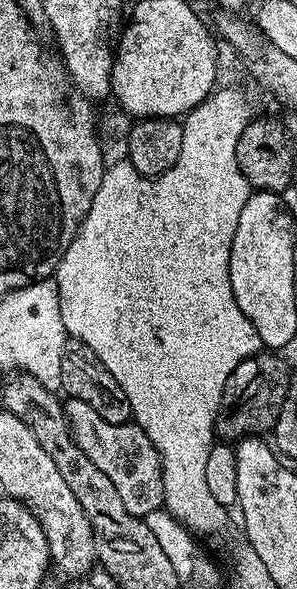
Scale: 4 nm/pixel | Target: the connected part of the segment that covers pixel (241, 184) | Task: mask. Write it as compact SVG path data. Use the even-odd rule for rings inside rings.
M215 88L206 100L200 102L195 109L185 114L181 122L182 134L186 136L186 149L180 147L180 155L174 166L164 171L158 177L145 177L130 165L129 160L122 159L114 166L107 168L102 175L102 182L92 199L92 207L86 217L78 226L78 234L68 243L68 251L60 259L57 271L52 278L58 288L60 299L60 319L66 328L67 338L84 343L94 352L94 358L103 365L120 383L120 391L128 395L130 412L133 420L148 435L148 439L156 447L159 457L162 458L162 482L164 483L164 508L184 528L189 529L194 535L203 533L206 537L214 537L226 529L227 506L216 503L212 495L208 495L208 483L204 480L204 459L208 459L210 446L215 444L216 434L214 421L218 418L218 410L223 408L222 392L226 389L226 380L235 376L238 364L247 361L263 348L262 340L256 335L256 329L236 307L236 299L232 295L232 285L228 279L228 259L232 247L232 235L236 235L236 223L240 223L240 211L244 211L244 203L248 203L252 186L244 179L236 163L236 143L244 127L252 119L250 105L246 97L238 89Z

